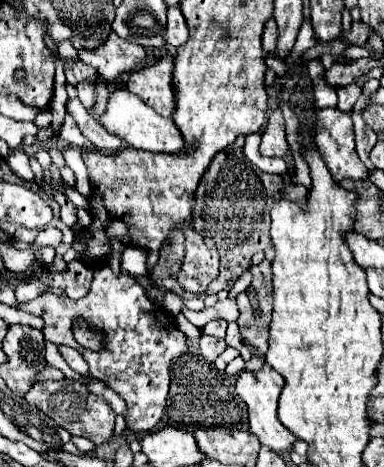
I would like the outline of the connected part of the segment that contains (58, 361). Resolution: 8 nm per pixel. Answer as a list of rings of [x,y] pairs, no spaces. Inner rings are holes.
[[[45,341],[45,351],[45,359],[47,360],[47,362],[51,366],[61,370],[66,378],[77,380],[82,384],[86,382],[86,380],[79,373],[75,372],[68,366],[66,361],[64,361],[63,357],[59,354],[56,345],[51,342]]]

